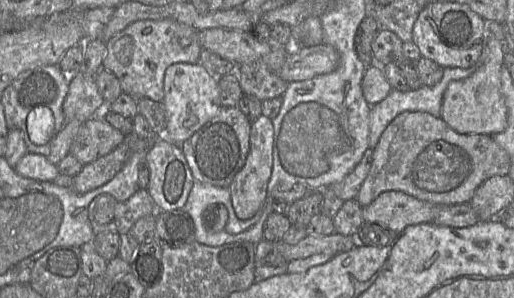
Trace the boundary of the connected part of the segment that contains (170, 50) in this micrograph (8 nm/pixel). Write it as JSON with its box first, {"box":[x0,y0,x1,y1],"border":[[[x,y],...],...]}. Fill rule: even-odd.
{"box":[102,19,201,102],"border":[[[172,19],[139,20],[106,41],[102,68],[118,78],[123,93],[162,102],[166,68],[174,63],[199,63],[201,51],[199,30]]]}

